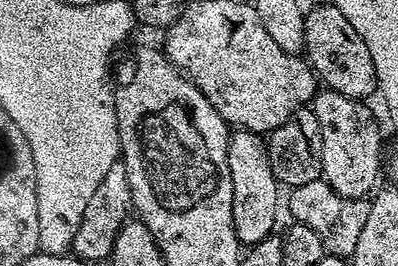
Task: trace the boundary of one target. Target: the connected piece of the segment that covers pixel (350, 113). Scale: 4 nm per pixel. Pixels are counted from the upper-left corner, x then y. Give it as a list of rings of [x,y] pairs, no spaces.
[[[325,86],[312,97],[310,107],[318,122],[318,168],[320,164],[324,171],[322,178],[342,198],[371,193],[377,187],[376,175],[382,172],[382,156],[378,154],[376,128],[371,118],[360,112],[361,105],[357,101]]]

